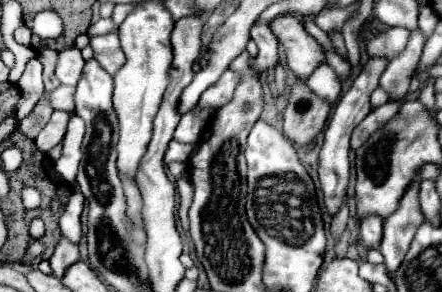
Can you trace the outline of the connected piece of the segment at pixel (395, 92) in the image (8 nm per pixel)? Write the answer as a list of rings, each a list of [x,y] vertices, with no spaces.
[[[415,31],[411,35],[405,51],[389,61],[387,69],[383,71],[383,75],[379,79],[379,87],[383,87],[389,97],[401,99],[407,95],[413,71],[419,63],[421,51],[423,51],[423,45],[425,45],[425,37],[421,35],[421,31]]]

